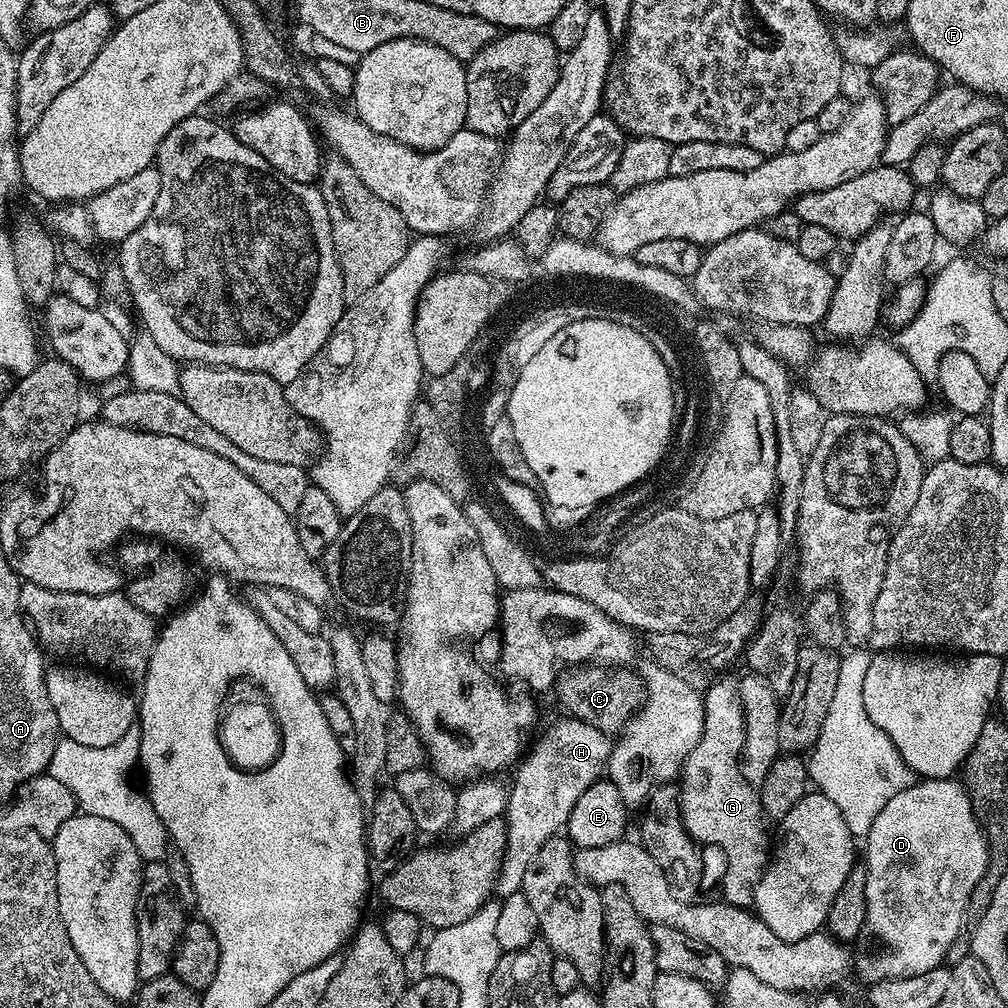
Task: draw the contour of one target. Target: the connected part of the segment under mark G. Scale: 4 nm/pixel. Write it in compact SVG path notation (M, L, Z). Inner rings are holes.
M717 678L708 685L703 693L704 698L704 725L702 726L702 738L694 750L684 760L684 767L678 777L680 790L680 813L684 829L688 835L696 841L697 845L713 844L724 851L728 859L728 869L724 872L724 896L723 899L738 908L751 909L752 899L756 893L758 882L762 874L768 868L770 859L770 840L768 844L769 821L762 810L762 802L757 785L746 782L740 773L740 755L744 745L744 711L742 710L742 698L740 686L735 679Z

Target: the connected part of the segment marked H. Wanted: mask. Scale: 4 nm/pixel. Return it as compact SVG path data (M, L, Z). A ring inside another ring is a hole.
M575 718L564 719L568 720L558 721L533 748L532 754L528 758L526 756L515 769L516 781L511 781L506 809L504 853L496 875L497 897L503 898L523 889L526 870L530 870L530 862L534 862L534 854L538 854L538 850L542 850L546 841L567 825L570 810L574 810L574 802L578 802L578 797L586 791L586 786L601 779L602 773L608 767L613 745L609 733L594 730L594 726Z

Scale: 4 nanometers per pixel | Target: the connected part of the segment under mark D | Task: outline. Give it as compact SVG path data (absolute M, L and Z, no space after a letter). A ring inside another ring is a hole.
M924 778L911 784L909 788L901 788L898 794L894 794L890 798L890 802L886 802L886 806L878 814L878 818L874 818L866 837L866 843L868 845L864 848L864 856L862 852L862 867L866 870L866 928L869 933L872 931L884 943L884 948L888 952L878 953L873 960L868 956L862 957L861 960L859 957L854 964L855 971L857 973L860 971L861 978L866 982L865 985L871 986L877 984L879 980L914 978L914 974L926 974L930 970L941 967L947 961L950 942L954 942L954 938L958 938L958 930L965 927L970 894L974 890L974 886L978 886L982 874L988 868L990 859L988 837L974 814L972 799L968 797L967 788L956 778L946 780Z

